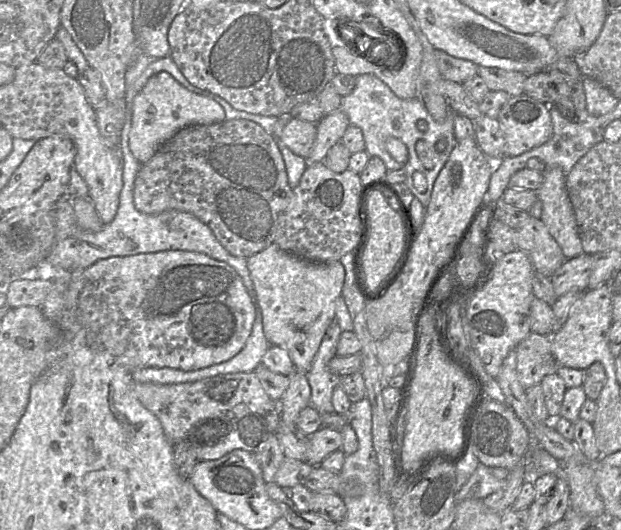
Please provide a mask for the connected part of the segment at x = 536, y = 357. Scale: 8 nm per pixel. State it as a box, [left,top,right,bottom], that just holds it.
[516,331,559,390]

